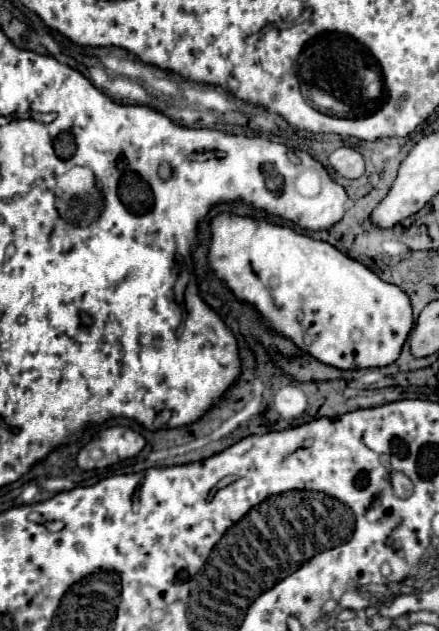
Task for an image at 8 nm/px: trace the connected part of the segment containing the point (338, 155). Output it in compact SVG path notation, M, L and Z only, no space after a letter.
M339 147L329 155L329 165L345 179L357 179L365 173L365 163L359 151L351 147Z

